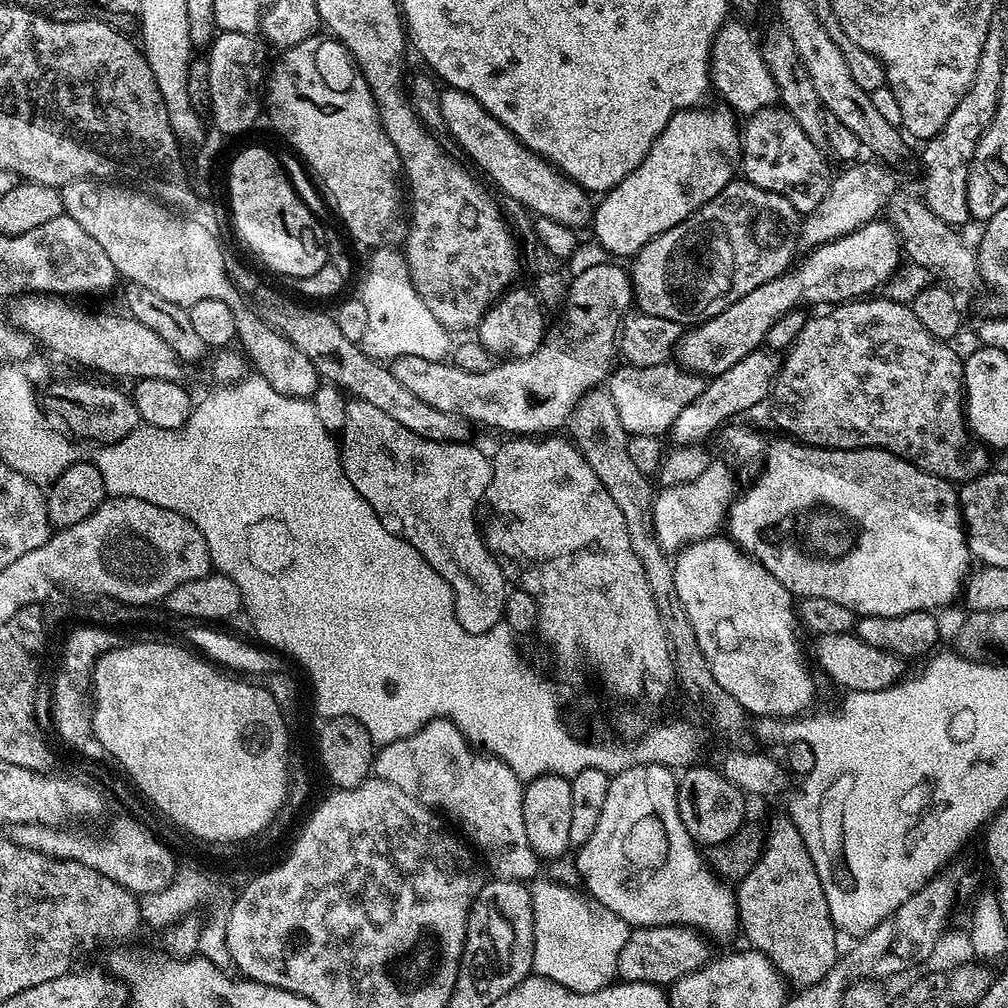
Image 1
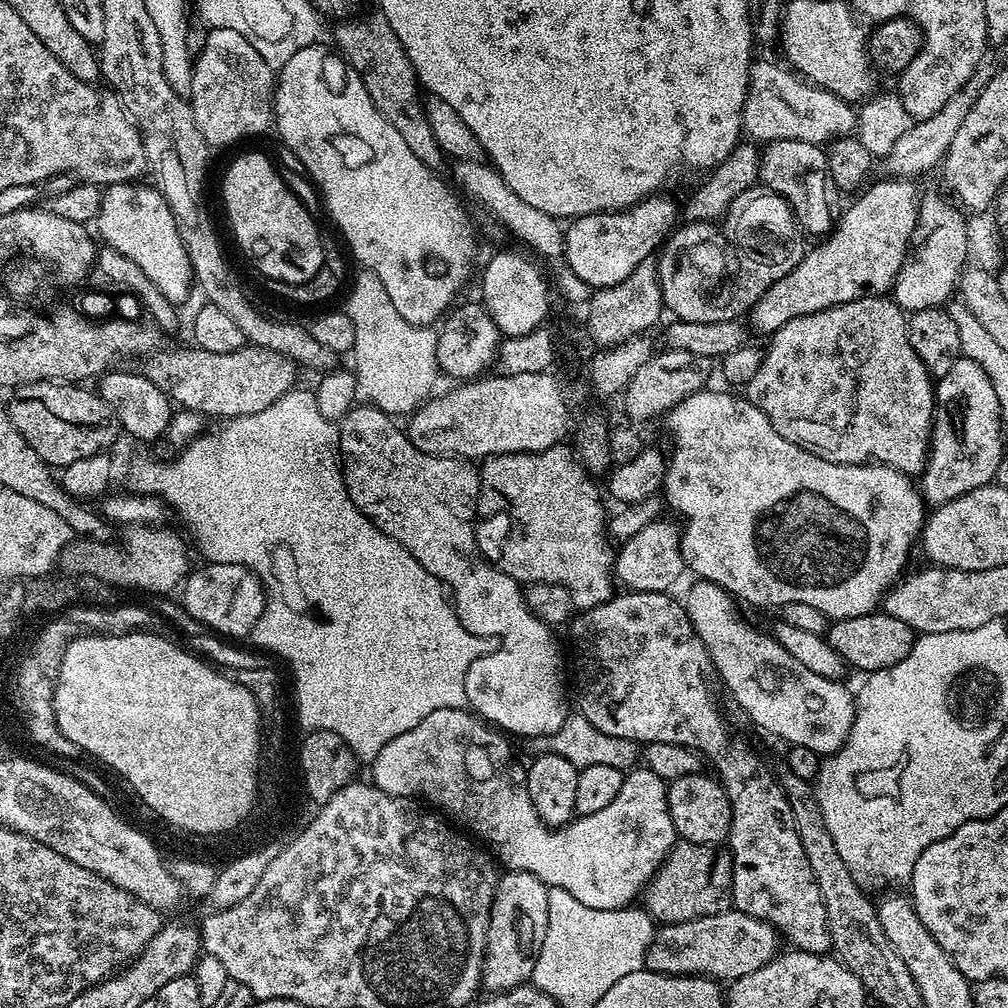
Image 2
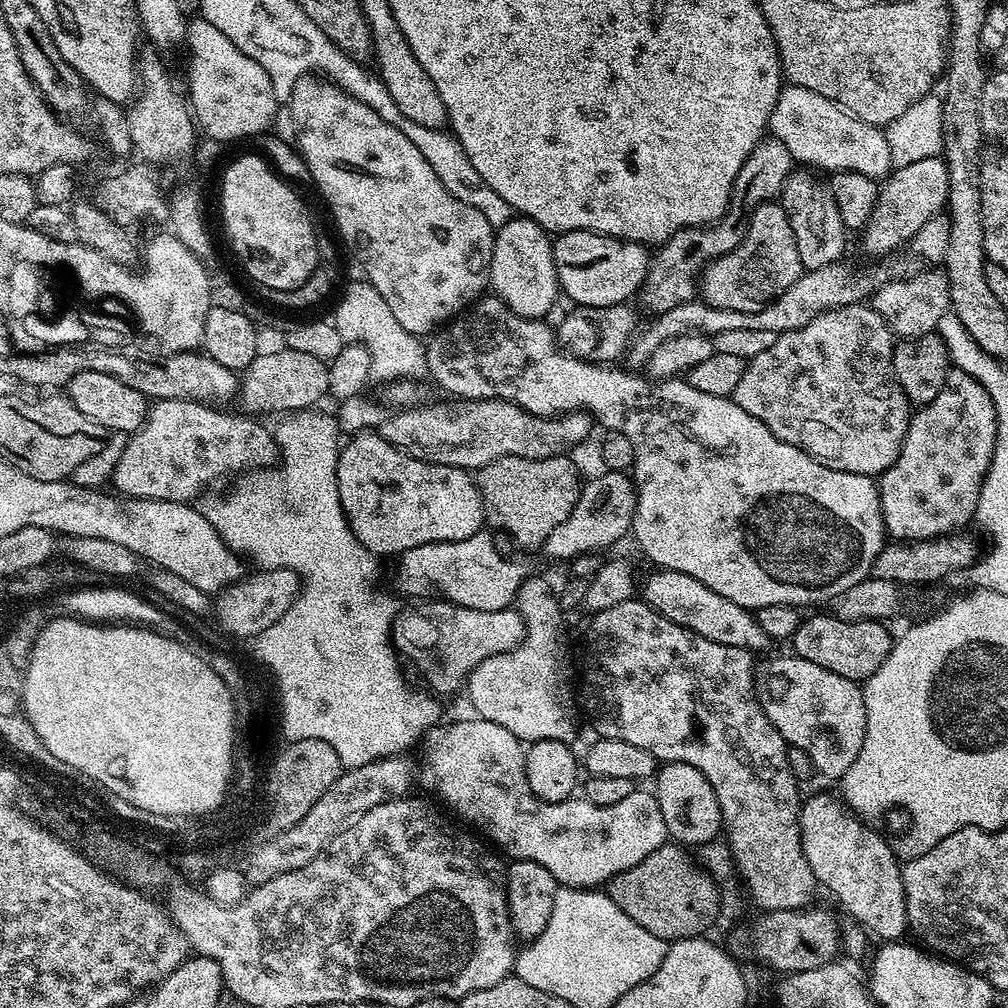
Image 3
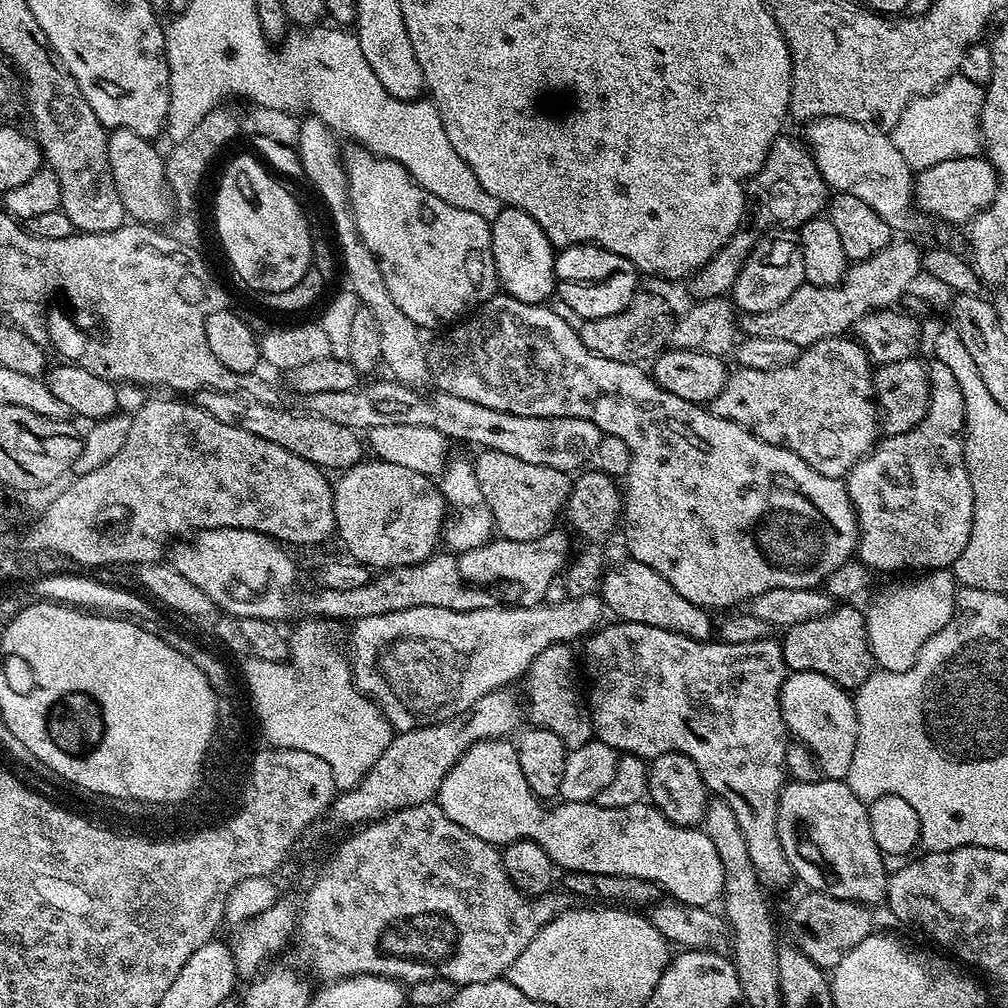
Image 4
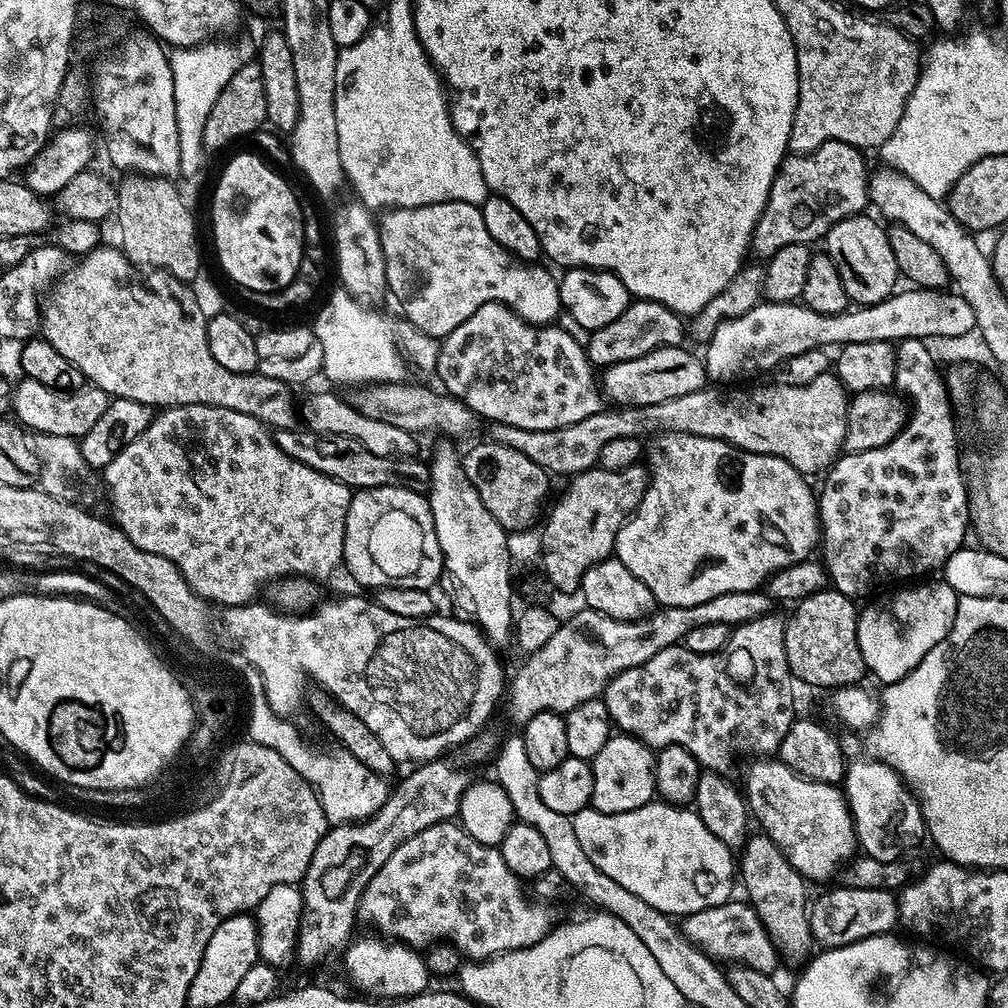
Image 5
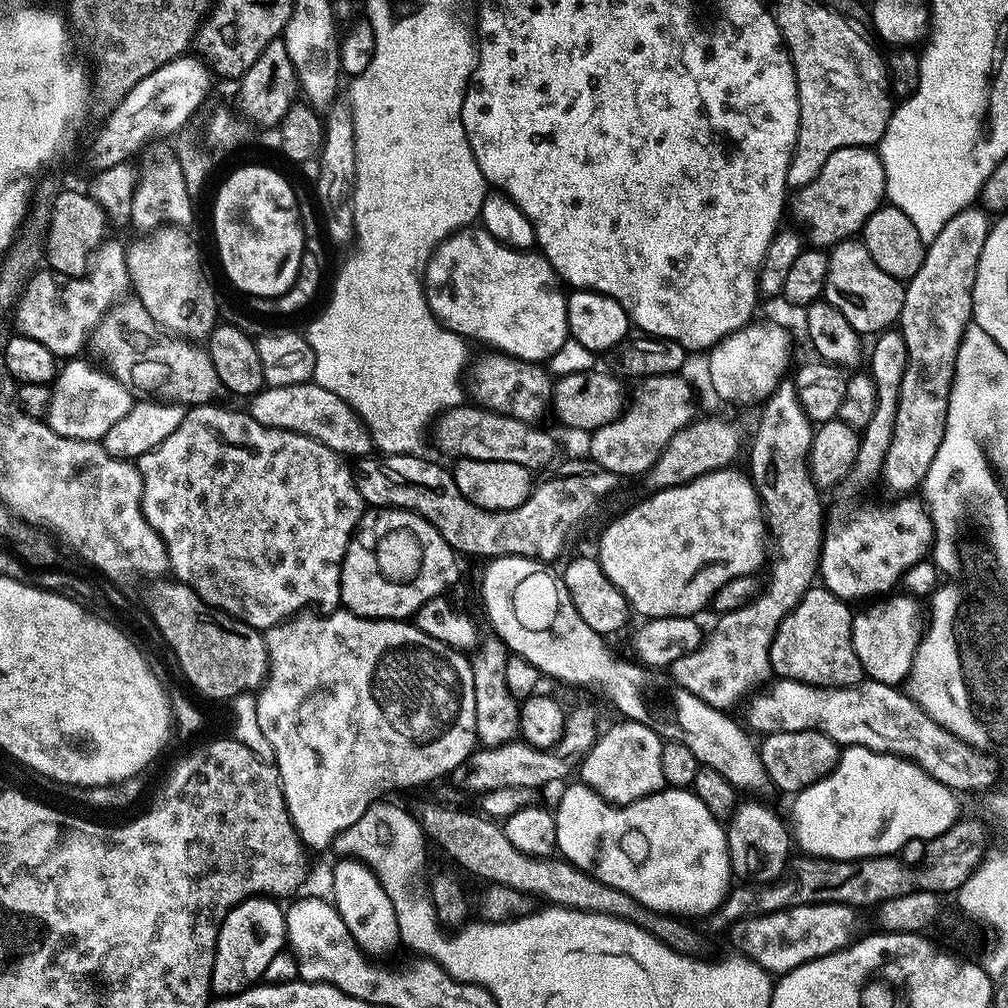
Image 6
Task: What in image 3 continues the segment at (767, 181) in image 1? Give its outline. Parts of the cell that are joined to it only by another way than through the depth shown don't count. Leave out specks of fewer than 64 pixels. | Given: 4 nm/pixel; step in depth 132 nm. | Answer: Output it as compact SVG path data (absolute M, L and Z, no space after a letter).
M794 170L786 178L784 189L778 197L778 203L790 218L790 230L794 230L794 242L798 242L798 258L804 270L818 270L837 263L843 257L840 255L848 244L849 236L827 183L815 175L820 177L812 170Z

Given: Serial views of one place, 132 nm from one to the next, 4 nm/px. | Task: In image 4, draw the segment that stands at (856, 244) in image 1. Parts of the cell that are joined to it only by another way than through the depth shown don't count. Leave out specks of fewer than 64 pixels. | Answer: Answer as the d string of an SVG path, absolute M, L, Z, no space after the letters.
M980 154L938 162L929 168L919 169L914 176L915 207L921 213L938 216L952 224L967 225L992 201L995 193L996 171L988 159Z

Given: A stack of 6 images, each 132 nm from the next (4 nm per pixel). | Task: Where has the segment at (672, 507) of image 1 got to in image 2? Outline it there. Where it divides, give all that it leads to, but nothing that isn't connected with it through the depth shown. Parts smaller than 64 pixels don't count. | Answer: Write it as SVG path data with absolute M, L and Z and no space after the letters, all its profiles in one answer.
M659 518L642 527L638 534L619 545L614 556L614 580L621 589L629 592L668 592L680 580L680 575L685 575L684 559L680 553L681 529L676 528L666 518Z

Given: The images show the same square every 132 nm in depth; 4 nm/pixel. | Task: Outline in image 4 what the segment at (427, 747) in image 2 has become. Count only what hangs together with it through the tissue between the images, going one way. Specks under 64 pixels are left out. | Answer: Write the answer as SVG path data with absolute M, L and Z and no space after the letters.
M504 738L476 741L446 774L438 793L438 803L446 818L458 822L458 826L488 844L507 846L519 840L534 841L542 846L542 850L546 850L553 865L560 870L618 877L632 876L656 885L665 893L668 891L673 901L693 906L711 905L711 900L715 896L717 899L722 892L722 862L718 858L718 850L714 850L714 842L706 838L704 831L680 828L677 824L670 823L648 802L625 808L601 808L595 802L560 802L552 806L557 808L545 806L521 781L520 767L516 765L516 744Z

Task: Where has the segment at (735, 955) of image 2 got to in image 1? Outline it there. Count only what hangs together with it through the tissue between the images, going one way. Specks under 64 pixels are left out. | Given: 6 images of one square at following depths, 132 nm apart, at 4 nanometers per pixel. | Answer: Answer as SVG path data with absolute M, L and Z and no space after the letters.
M663 924L649 928L632 928L626 938L626 946L618 956L617 977L621 981L642 982L671 986L686 974L698 970L710 959L709 937L683 924Z

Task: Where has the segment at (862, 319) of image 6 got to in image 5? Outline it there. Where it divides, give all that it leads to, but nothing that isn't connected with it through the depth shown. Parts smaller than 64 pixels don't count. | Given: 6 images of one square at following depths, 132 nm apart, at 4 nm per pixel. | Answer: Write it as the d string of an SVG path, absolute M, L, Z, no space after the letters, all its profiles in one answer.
M868 215L851 216L838 222L822 241L823 251L838 266L838 278L842 278L849 301L856 306L882 303L897 291L896 280L901 279L894 250L890 250L888 228L875 215Z

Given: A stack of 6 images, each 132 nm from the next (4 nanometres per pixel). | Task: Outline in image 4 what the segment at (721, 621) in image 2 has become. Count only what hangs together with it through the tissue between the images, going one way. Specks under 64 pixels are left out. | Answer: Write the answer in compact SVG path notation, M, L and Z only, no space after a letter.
M793 672L785 675L784 684L780 688L780 709L789 733L815 754L821 773L829 780L844 780L850 770L850 762L854 762L854 746L858 734L855 699L845 689L838 687L833 680L822 674Z

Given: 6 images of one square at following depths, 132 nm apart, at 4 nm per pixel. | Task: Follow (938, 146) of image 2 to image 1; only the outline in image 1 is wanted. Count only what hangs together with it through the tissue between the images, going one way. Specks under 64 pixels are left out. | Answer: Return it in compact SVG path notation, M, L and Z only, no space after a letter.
M856 162L845 167L848 168L845 172L837 171L833 175L832 185L826 198L822 198L822 202L818 202L814 211L803 217L798 240L803 247L805 244L805 249L811 250L817 248L819 244L842 238L877 219L885 211L888 200L898 190L896 176L888 169L891 167L883 163L864 163Z

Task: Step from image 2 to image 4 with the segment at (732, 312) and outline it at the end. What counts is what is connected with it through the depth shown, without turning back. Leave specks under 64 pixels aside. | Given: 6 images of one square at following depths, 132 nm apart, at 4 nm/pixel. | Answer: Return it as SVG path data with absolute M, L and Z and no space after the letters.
M768 230L757 239L752 252L740 268L730 289L730 299L741 313L765 312L774 310L781 302L786 302L794 290L806 281L802 266L802 250L795 239L787 236L784 230Z

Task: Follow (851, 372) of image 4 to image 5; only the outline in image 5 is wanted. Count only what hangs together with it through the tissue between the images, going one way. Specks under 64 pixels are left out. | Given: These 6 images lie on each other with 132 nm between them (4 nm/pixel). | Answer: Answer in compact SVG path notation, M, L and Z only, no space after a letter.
M835 371L823 372L814 382L802 386L773 382L761 388L732 387L736 386L705 386L694 394L682 394L682 398L655 405L659 427L724 440L743 452L777 456L789 460L801 474L823 473L840 459L850 396Z

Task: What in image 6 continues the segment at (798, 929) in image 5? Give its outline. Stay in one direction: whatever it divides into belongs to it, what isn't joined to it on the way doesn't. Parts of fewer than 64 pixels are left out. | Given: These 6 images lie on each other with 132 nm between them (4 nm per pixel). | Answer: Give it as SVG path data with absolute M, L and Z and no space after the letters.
M737 803L726 824L728 833L728 863L733 877L749 876L756 886L767 886L780 879L790 864L788 851L793 851L794 840L790 828L764 804Z

